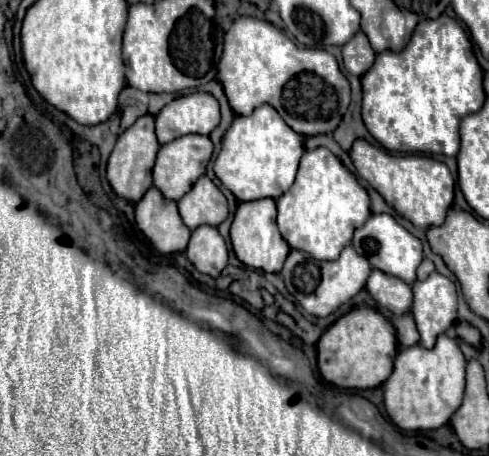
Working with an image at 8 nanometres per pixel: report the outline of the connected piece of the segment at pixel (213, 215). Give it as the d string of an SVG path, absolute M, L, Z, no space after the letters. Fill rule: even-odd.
M201 175L193 189L179 199L179 213L189 229L201 223L217 227L227 219L227 199L207 175Z

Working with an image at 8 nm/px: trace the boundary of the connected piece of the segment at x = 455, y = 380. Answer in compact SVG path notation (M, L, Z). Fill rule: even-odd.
M439 335L437 343L433 349L425 349L419 343L405 347L397 353L395 357L395 369L389 375L389 379L383 383L383 393L385 393L385 407L387 415L391 421L405 431L427 431L427 429L437 429L445 423L449 423L451 415L457 411L463 399L463 389L465 389L465 357L457 345L455 339L449 339L447 335Z

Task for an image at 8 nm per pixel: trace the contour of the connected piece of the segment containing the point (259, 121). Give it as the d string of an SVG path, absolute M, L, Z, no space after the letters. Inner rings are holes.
M271 105L257 107L251 115L237 115L223 135L223 147L215 159L215 175L239 199L253 201L283 195L295 181L299 159L305 151L303 137L297 135Z

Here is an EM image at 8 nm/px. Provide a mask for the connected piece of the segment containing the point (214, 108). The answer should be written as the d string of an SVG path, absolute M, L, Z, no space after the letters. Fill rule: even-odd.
M191 93L167 103L155 117L159 143L169 143L181 135L209 135L219 125L219 103L211 93Z

